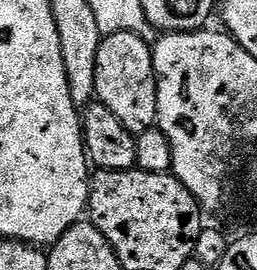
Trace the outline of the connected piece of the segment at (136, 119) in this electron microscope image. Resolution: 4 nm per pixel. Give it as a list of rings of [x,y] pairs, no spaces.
[[[120,33],[101,38],[99,55],[95,59],[96,100],[102,101],[135,135],[157,125],[157,76],[153,66],[151,46],[139,35]]]

